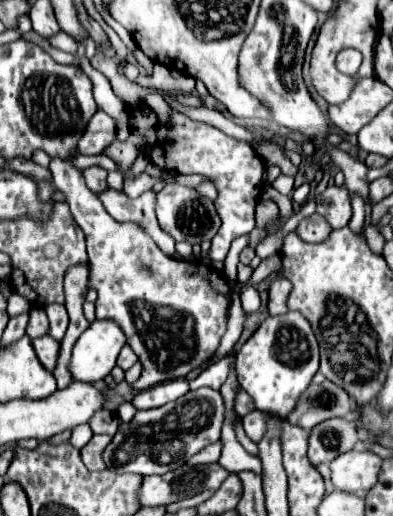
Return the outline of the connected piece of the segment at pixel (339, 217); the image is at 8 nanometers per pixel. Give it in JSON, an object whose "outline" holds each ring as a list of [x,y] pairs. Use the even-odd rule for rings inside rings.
{"outline":[[[331,186],[331,202],[321,200],[317,204],[317,212],[325,216],[325,220],[329,220],[329,226],[333,230],[347,226],[351,220],[351,200],[347,188]]]}

